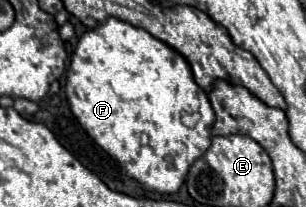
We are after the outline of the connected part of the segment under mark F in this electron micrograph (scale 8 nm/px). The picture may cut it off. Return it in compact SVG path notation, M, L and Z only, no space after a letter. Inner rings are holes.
M109 17L103 25L87 31L81 37L67 69L65 95L73 115L89 133L89 137L113 159L117 159L125 167L129 177L151 191L179 191L193 161L199 159L211 145L211 125L215 121L215 113L211 109L207 93L195 83L187 59L167 43L155 39L145 29L133 27L117 17ZM181 111L197 111L201 119L195 127L185 127L179 117Z

